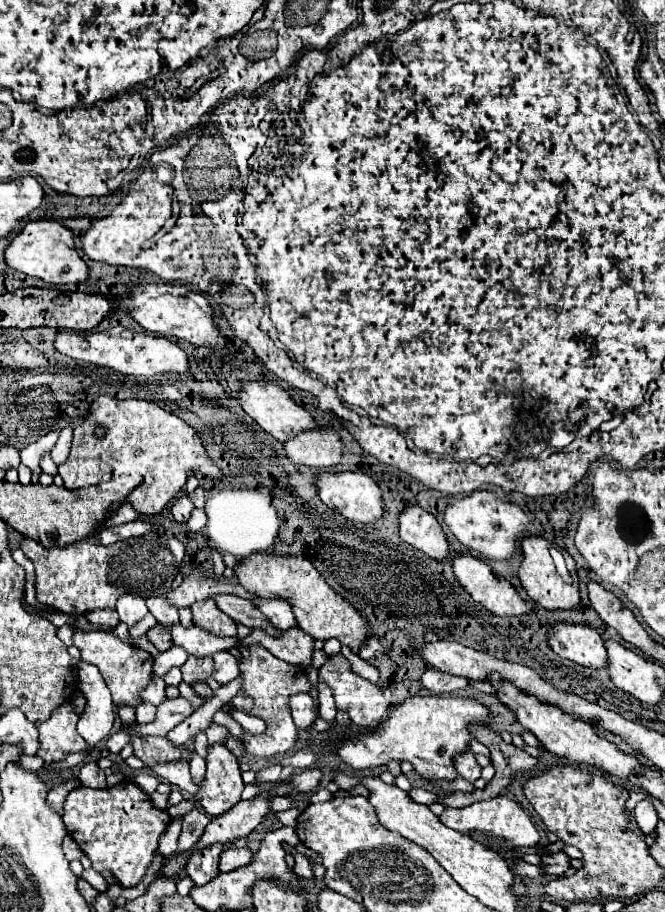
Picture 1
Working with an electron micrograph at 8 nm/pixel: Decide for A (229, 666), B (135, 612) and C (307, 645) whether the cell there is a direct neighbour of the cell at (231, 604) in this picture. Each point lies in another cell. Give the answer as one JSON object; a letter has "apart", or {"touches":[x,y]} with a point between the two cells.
{"A":"apart","B":"apart","C":{"touches":[267,633]}}

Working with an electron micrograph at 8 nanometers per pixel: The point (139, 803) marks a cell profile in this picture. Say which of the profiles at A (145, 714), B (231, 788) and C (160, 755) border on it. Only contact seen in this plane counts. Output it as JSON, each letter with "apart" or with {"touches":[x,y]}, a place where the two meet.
{"A":"apart","B":"apart","C":"apart"}

